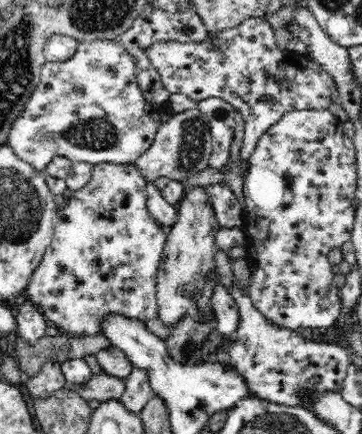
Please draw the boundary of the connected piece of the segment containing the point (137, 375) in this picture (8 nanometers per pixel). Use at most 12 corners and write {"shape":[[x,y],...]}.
{"shape":[[134,367],[119,401],[139,415],[150,400],[147,372]]}

